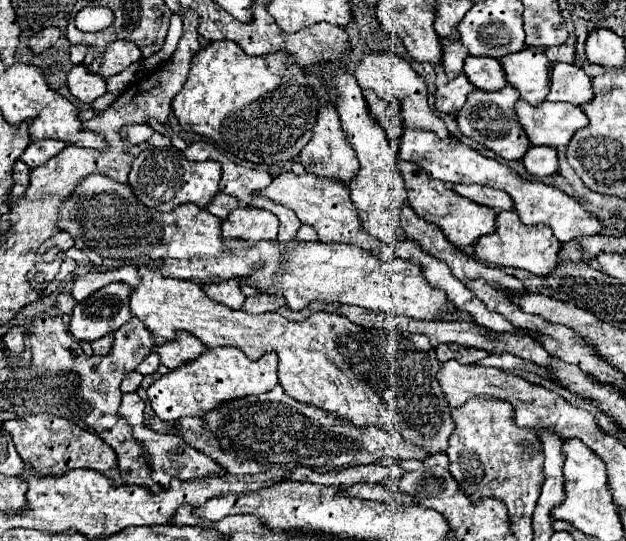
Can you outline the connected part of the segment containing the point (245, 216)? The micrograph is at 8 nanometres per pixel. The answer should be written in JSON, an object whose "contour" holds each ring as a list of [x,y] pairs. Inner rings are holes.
{"contour":[[[241,205],[221,225],[221,235],[225,239],[237,237],[251,243],[257,243],[261,239],[277,239],[279,231],[279,219],[263,209]]]}

